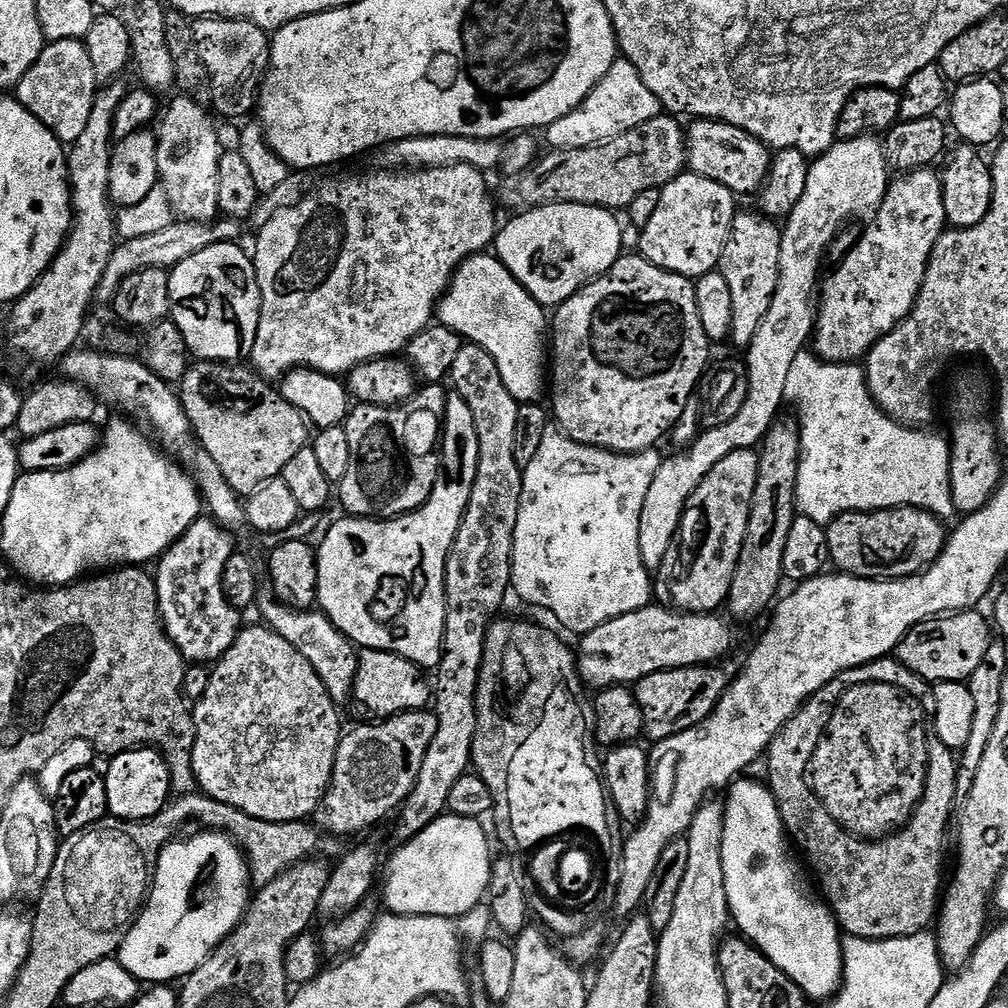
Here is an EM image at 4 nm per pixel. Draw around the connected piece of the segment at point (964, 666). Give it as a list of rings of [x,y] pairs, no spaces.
[[[976,610],[953,612],[914,626],[896,648],[895,659],[929,682],[967,682],[974,670],[978,670],[982,658],[986,658],[986,650],[994,639],[989,617],[987,620],[986,617],[979,616],[980,614]]]

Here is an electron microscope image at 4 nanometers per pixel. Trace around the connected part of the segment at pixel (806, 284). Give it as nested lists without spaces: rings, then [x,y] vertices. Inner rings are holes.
[[[862,135],[850,140],[841,139],[832,145],[829,152],[815,157],[811,161],[808,177],[806,178],[806,191],[802,193],[798,206],[786,217],[786,223],[782,228],[782,254],[780,255],[780,277],[778,278],[778,290],[774,294],[774,302],[770,302],[770,310],[766,310],[766,318],[762,326],[758,328],[758,334],[754,336],[754,342],[746,349],[746,367],[748,369],[748,394],[746,406],[738,412],[737,417],[726,426],[718,426],[701,431],[696,441],[683,449],[673,460],[665,459],[661,463],[658,474],[654,476],[654,482],[650,484],[650,491],[646,494],[646,506],[642,506],[642,522],[640,523],[640,553],[642,562],[648,567],[649,573],[656,574],[663,569],[664,559],[668,551],[677,543],[680,530],[680,521],[689,507],[693,496],[700,492],[700,483],[712,470],[734,450],[743,448],[755,449],[763,441],[781,415],[786,404],[786,388],[793,379],[792,367],[800,356],[804,347],[809,347],[814,336],[816,326],[816,314],[818,311],[818,285],[821,283],[820,263],[832,244],[832,239],[840,232],[840,227],[847,220],[855,216],[867,217],[875,213],[876,207],[884,201],[890,183],[890,169],[884,157],[884,145],[875,135]]]

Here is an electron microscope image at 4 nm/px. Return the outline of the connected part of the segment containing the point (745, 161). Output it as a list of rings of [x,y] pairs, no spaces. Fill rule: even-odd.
[[[693,119],[686,128],[688,141],[687,167],[702,178],[710,178],[726,186],[733,194],[740,192],[759,193],[768,180],[772,169],[773,153],[768,145],[755,140],[750,133],[724,124],[721,120]],[[692,124],[692,125],[691,125]]]

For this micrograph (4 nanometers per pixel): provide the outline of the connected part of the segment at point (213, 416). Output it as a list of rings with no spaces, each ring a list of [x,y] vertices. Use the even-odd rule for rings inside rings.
[[[202,360],[193,363],[178,381],[180,404],[186,410],[186,418],[190,418],[192,433],[200,441],[204,452],[218,462],[218,470],[222,470],[226,482],[230,482],[241,498],[254,495],[263,484],[277,479],[283,473],[286,462],[310,444],[310,425],[305,416],[294,410],[294,406],[290,406],[290,402],[286,402],[286,398],[282,398],[259,372],[244,366],[240,362],[215,364],[213,360]]]

